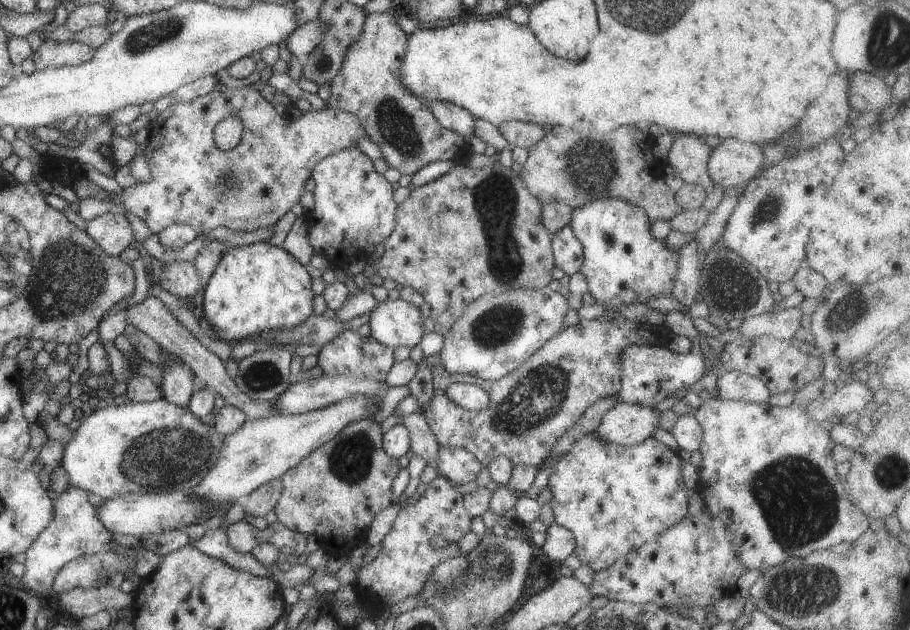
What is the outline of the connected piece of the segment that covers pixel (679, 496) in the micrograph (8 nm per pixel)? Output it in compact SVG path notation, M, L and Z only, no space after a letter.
M593 434L579 438L570 450L563 454L551 468L547 488L551 491L550 507L554 524L567 528L574 539L574 553L581 564L591 570L603 570L627 550L635 549L663 530L675 526L688 514L687 488L681 476L681 462L678 454L652 437L635 445L621 446L605 444Z

